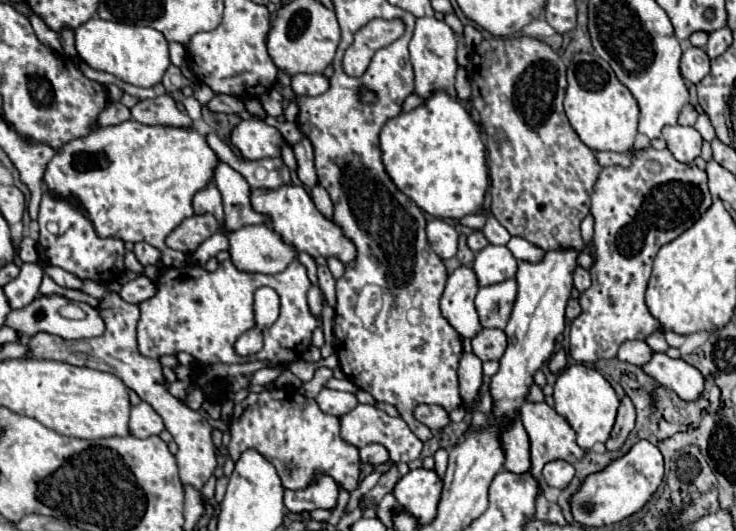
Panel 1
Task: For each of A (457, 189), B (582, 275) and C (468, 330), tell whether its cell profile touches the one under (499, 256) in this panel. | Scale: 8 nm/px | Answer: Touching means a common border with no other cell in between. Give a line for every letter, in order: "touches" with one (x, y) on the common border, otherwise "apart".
A: apart
B: apart
C: touches (475, 276)

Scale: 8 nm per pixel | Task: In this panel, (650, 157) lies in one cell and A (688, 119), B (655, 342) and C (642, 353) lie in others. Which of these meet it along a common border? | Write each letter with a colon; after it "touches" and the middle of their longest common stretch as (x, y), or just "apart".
A: apart
B: touches (652, 331)
C: touches (625, 341)

